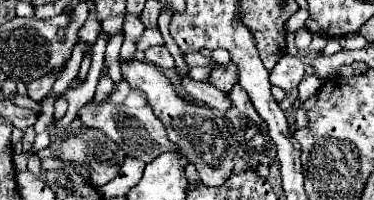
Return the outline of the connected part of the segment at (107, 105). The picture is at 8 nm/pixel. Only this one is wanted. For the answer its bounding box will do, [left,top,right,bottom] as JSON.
[78,81,178,163]

